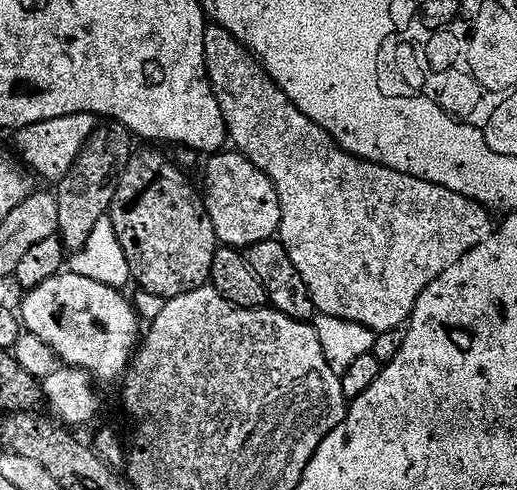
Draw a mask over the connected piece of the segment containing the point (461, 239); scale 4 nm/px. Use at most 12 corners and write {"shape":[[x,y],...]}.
{"shape":[[222,26],[205,63],[318,311],[400,331],[495,229],[348,154]]}

